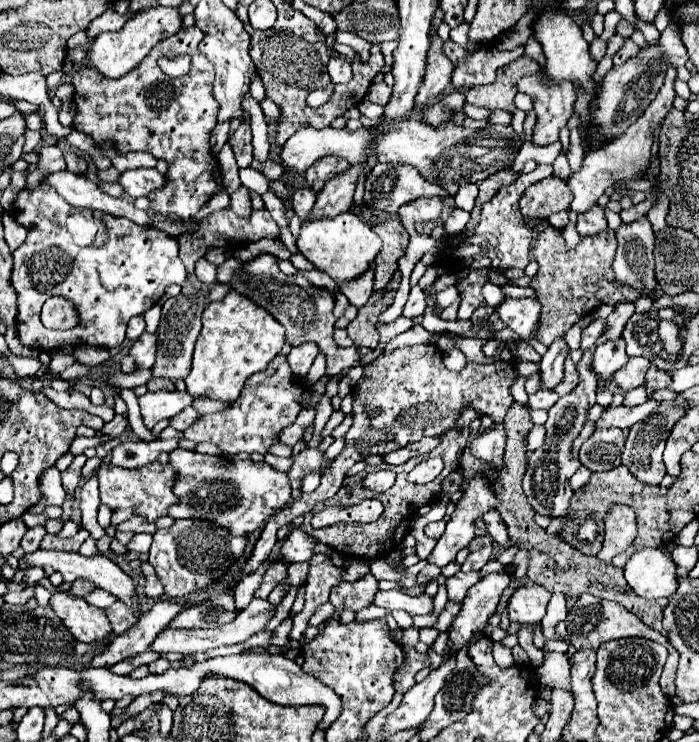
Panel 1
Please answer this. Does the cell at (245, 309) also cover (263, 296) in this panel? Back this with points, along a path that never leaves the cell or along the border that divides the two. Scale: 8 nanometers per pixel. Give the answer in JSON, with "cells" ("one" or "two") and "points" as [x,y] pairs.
{"cells":"two","points":[[230,290],[239,292],[242,296],[249,298],[259,307],[264,308],[266,312],[269,312],[284,327],[286,342]]}

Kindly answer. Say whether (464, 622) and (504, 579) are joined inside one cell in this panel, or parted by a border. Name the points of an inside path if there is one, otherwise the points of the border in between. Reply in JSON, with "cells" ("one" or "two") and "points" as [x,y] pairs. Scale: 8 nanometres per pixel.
{"cells":"one","points":[[479,596]]}

